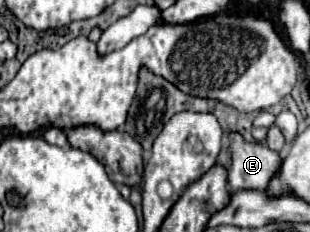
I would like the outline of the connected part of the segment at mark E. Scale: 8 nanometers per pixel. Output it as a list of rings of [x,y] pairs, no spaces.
[[[228,135],[232,167],[228,171],[228,183],[232,191],[254,189],[266,191],[270,179],[280,171],[282,157],[276,151],[270,151],[266,145],[246,143],[238,135]]]

